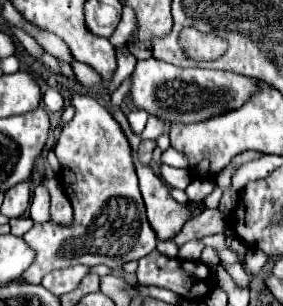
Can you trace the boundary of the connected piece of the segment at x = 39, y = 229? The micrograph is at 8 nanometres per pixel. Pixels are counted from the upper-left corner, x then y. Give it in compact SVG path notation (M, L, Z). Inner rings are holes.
M75 94L71 104L77 110L75 118L63 126L53 150L61 166L59 184L75 210L75 222L73 226L33 224L33 228L23 236L37 254L35 262L23 274L31 284L39 284L45 274L57 268L77 264L105 264L111 270L119 270L123 264L147 256L157 244L157 234L149 226L137 186L133 150L119 122L93 96Z

